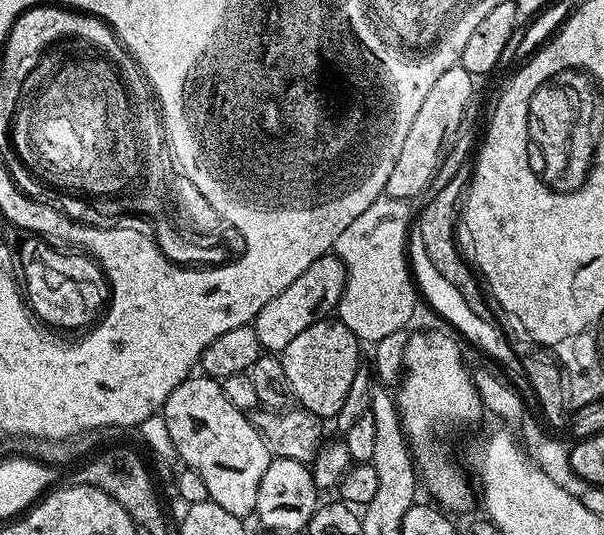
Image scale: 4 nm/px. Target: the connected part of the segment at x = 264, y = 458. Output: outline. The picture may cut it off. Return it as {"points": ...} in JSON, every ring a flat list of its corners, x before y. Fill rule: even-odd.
{"points":[[190,375,171,395,163,406,163,424,169,432,178,458,188,468,195,469,207,483,209,500,223,511,245,519,256,510,259,483,267,471,271,454,267,443,249,422,246,410,235,407,223,395,220,380,206,375]]}

